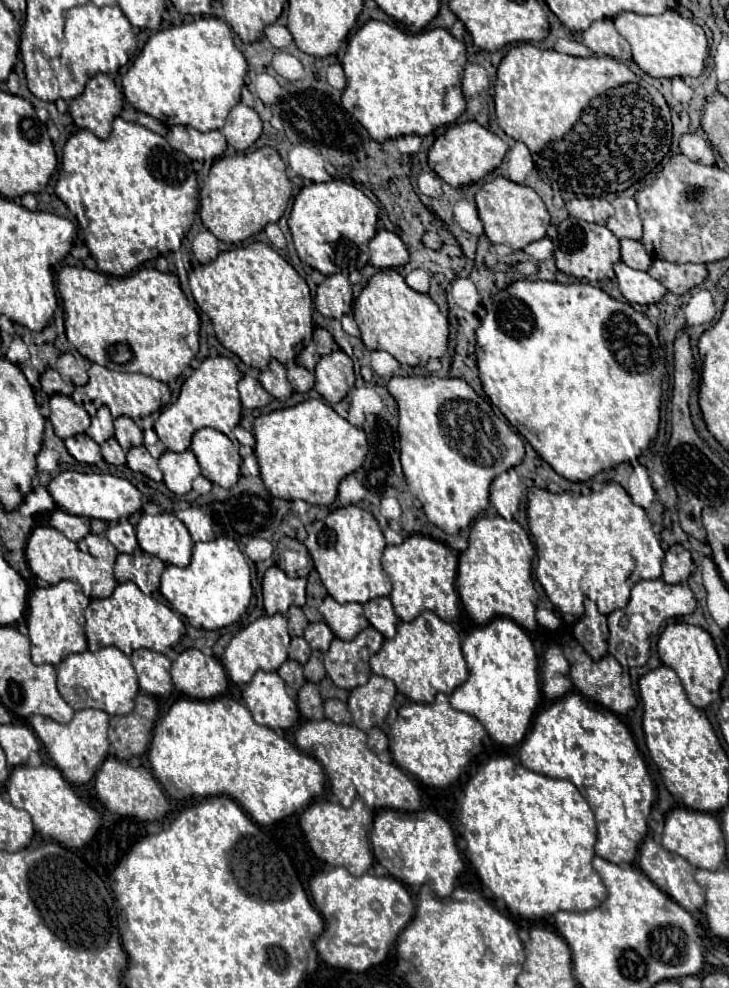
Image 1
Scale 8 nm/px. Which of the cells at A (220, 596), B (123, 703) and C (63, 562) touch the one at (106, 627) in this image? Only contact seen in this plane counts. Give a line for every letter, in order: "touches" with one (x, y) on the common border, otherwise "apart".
A: touches (176, 612)
B: touches (110, 645)
C: touches (107, 596)

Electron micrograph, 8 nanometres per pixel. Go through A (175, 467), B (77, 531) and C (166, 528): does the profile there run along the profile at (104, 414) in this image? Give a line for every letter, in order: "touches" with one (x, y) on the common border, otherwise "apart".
A: apart
B: apart
C: apart

